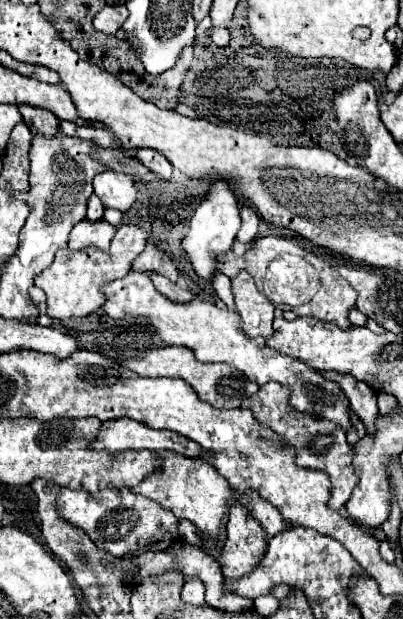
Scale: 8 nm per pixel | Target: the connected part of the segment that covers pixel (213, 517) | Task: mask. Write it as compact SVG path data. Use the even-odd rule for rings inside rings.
M164 453L164 465L156 469L152 475L148 475L142 483L132 487L132 491L140 491L140 495L156 501L160 507L166 511L172 511L176 517L184 517L190 523L196 525L196 529L202 533L208 545L214 545L218 541L220 529L224 525L224 519L228 517L232 503L240 503L264 529L264 539L266 543L270 541L272 535L282 533L286 529L294 529L296 525L284 521L276 507L272 503L264 501L262 497L256 497L256 493L240 493L228 485L228 481L204 459L190 459L178 453Z

